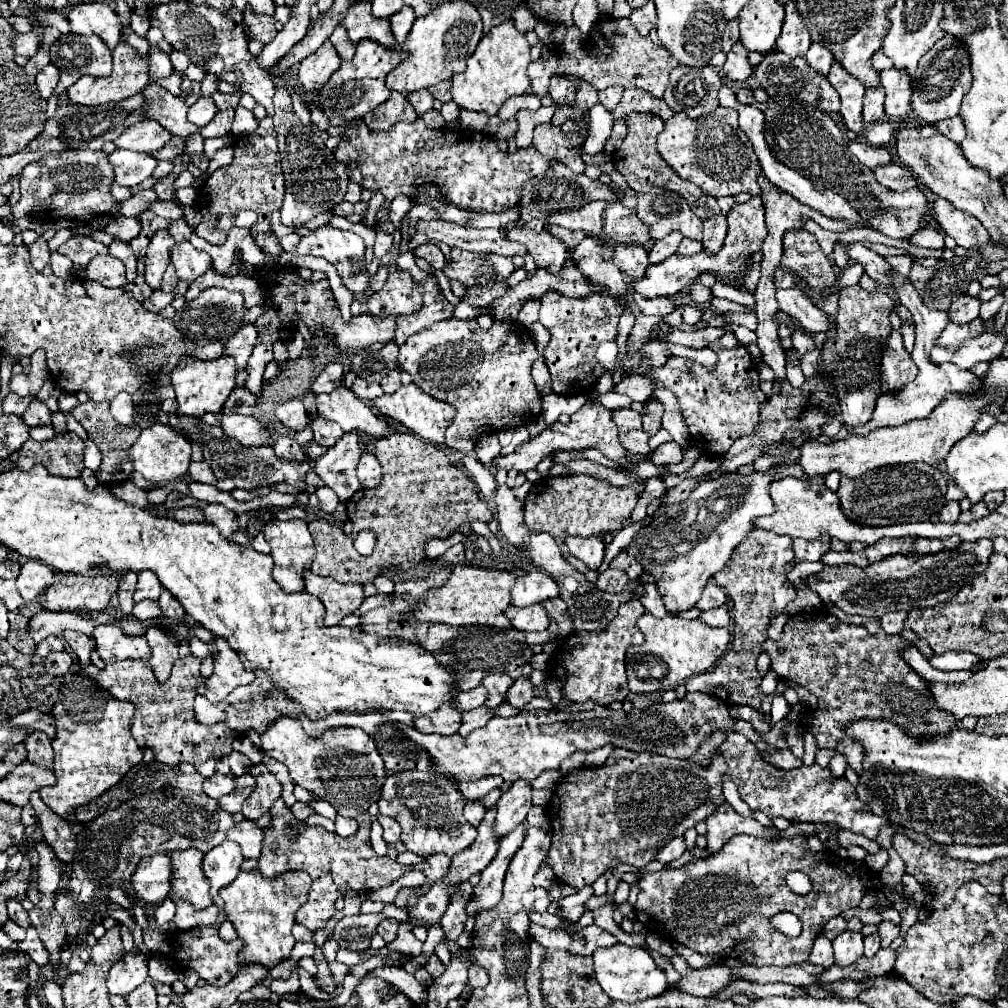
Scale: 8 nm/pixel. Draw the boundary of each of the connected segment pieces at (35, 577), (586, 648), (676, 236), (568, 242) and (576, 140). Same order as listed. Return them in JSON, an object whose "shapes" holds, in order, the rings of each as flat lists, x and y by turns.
{"shapes":[[[26,561,18,575,18,591,24,601,36,601,48,585,52,585,54,571,40,561]],[[630,599,620,605,618,615,610,621,610,629,578,635,568,635,560,645,556,645,556,679,562,683,562,695,570,701,594,701,598,705,610,705,612,701,624,701,630,691,626,683,626,667,624,653,630,645,644,643,640,629,636,627,636,619,646,611,638,599]],[[670,233,666,239,654,241,654,245,652,245,650,253,648,253,648,261,650,263,660,263,660,261,668,259,670,255,676,253,680,241,682,241,682,233]],[[552,225,552,227,550,227,550,233,552,233,554,237,558,237,560,241,564,241,564,245,566,245,568,249,574,249,574,247,586,237,586,233,582,233,582,231,564,229,564,227,558,227,558,225]],[[544,123,534,129,534,147,540,153,544,153,556,161,562,161,573,172,584,173,586,169,584,161,580,159,578,153,572,153,570,147,580,149,586,135,588,135,588,131,584,127,580,127,576,133,562,133,558,127]]]}

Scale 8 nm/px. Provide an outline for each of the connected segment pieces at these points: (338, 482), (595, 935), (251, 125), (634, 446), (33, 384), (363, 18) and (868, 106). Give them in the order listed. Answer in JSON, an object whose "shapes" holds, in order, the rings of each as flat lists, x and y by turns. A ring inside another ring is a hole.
{"shapes":[[[350,431,344,433,326,455,314,461,314,471,320,475,326,487,340,497,340,501,348,501,360,489,356,477,360,457,362,449,358,447,358,433]],[[590,925,590,927,580,929,574,935,574,941,568,947,568,951,572,951,574,955,592,955,598,947,608,947,614,943,616,943,614,935,610,935,608,931,604,931,596,925]],[[236,107,234,109,234,120,231,127,231,134,236,135,250,135,254,133,258,127,252,111,248,111,244,107]],[[614,409,612,419,618,425,618,435,620,443,632,451,634,455,648,457,650,447,648,447,648,435,642,431,642,417,640,413,632,409]],[[36,351,32,355,32,369,30,373,20,373,16,377,12,377,10,381,10,389,12,393,20,395,20,397,28,397,28,395,36,395,44,381,50,377,48,373,48,367,46,367,46,357,44,357,44,351]],[[366,1,352,5,340,25,346,25,348,35,354,43,358,43,362,39,372,39,388,49,396,47,396,39,392,35,390,21,380,21,380,19,372,17,370,3,366,3]],[[866,89,864,95,864,121,878,123,884,119,884,89]]]}

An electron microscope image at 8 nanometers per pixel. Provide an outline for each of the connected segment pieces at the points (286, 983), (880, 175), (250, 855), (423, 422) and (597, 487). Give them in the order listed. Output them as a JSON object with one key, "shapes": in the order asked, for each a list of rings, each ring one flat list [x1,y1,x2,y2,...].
{"shapes":[[[297,966,292,970,292,973,287,980,276,979,271,982,271,992,276,993,279,996,285,993,297,992,300,989,298,971,300,968]],[[888,163,888,165,878,165,876,169,872,169,876,181,892,191,908,191,912,187,916,187,916,177,912,177,912,173,908,173,908,169,902,169,902,165,896,163]],[[240,821,232,829,228,829,226,839,240,845,244,859,258,859,262,847,262,829,254,821]],[[410,383,408,387,400,387,400,389,398,389,396,393,392,393,392,395,382,395,382,397,378,397,378,399,374,401,374,407,376,407,382,415,398,421,400,425,404,425,404,427,410,429,412,433,420,435,422,439,430,439,430,441,434,441,434,443,438,443,438,445,444,443,444,431,446,431,446,427,452,423,454,413,456,413,452,405,448,405,448,403,444,403,444,401,436,401,434,397,430,397,428,393,424,393,420,387,416,387,414,383]],[[570,475,560,479,544,479,533,485,524,503,524,523,532,533,550,533,563,557,582,573,590,583,596,583,598,571,591,571,576,557,568,553,564,539,568,535,604,535,614,533,630,523,630,513,638,501,638,493,634,489,616,487,604,479,596,479,590,475]]]}

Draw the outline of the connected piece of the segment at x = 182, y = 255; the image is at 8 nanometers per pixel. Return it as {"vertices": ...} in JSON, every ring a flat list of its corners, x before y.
{"vertices":[[190,241,174,243,170,257,172,257,172,265,174,265,178,277,188,283,192,283,196,277,204,275,212,265,210,255,194,249]]}

